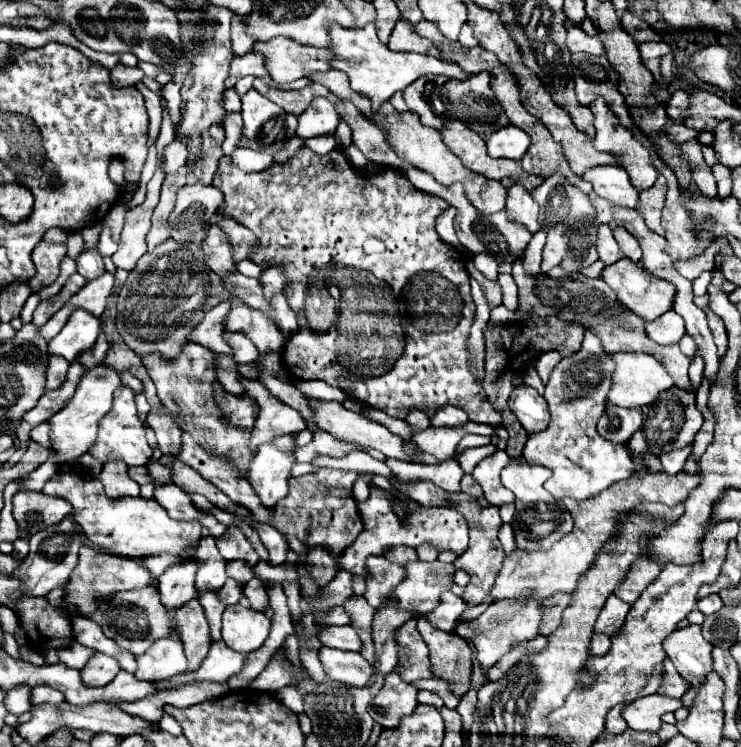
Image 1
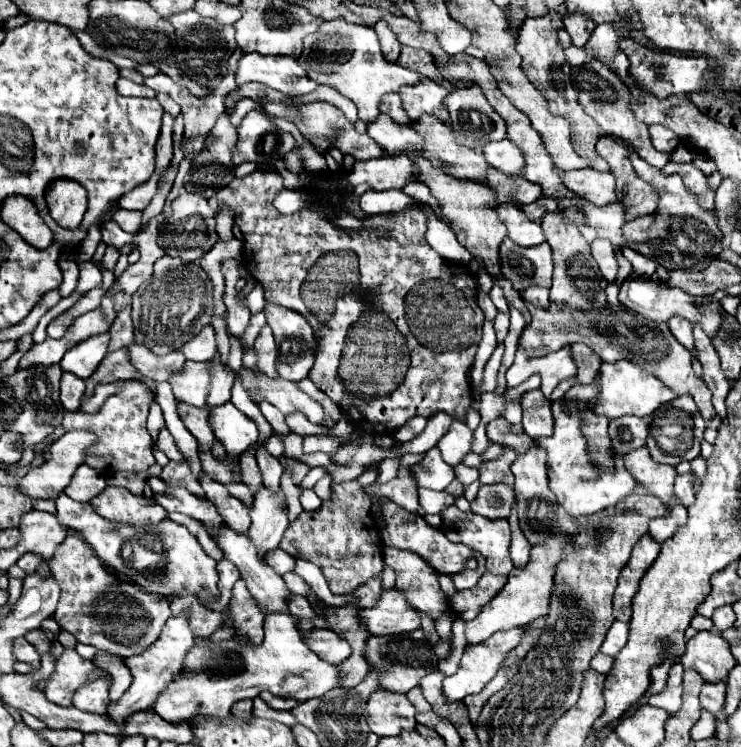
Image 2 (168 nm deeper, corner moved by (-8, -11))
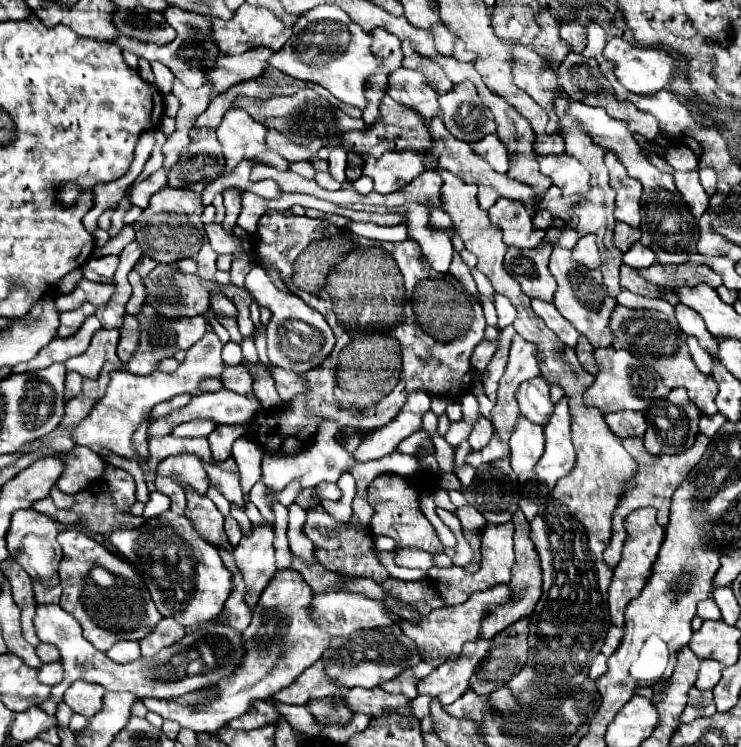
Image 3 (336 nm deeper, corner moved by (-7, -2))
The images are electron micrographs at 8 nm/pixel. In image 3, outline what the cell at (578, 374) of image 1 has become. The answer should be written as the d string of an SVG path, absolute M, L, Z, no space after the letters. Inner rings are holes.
M561 398L555 404L555 412L545 424L545 438L545 454L539 458L535 474L553 490L557 480L567 476L575 466L575 448L571 444L571 416L567 408L567 398Z

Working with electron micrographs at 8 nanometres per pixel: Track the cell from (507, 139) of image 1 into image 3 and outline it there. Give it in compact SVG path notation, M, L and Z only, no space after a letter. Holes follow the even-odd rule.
M489 134L489 136L481 138L479 142L475 142L473 150L475 150L475 154L479 154L483 160L487 160L489 166L491 166L495 172L507 172L507 168L509 168L507 146L505 146L495 134Z

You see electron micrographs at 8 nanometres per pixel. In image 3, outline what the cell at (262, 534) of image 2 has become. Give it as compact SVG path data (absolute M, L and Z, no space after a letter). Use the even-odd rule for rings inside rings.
M265 522L263 526L253 526L251 536L243 536L239 546L233 548L235 562L243 570L243 582L247 586L247 606L253 612L259 594L267 588L267 582L275 576L275 548L273 548L273 528Z

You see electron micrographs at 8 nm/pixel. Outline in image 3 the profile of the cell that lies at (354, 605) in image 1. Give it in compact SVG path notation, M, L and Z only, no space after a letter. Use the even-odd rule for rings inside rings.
M315 662L291 686L277 692L275 700L283 704L307 704L309 698L327 698L333 694L341 696L341 686L325 676L321 662Z

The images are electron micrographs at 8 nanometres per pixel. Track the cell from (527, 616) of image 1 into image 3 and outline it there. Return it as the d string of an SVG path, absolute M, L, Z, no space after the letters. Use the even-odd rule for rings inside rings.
M491 640L467 642L461 654L447 658L443 666L435 668L429 676L417 682L417 692L437 698L443 706L453 704L469 688L469 678L487 656Z

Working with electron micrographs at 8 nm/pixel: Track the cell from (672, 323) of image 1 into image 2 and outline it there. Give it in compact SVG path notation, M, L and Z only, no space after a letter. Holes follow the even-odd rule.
M672 317L672 319L668 321L668 327L670 327L672 335L674 335L688 351L694 349L694 337L692 337L692 323L690 323L690 321L686 321L686 319L682 319L682 317Z

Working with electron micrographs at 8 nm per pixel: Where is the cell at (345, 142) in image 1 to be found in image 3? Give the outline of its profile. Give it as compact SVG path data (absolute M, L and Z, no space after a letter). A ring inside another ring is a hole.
M353 152L347 154L347 180L355 180L361 176L361 170L363 170L363 158L361 156L355 156Z

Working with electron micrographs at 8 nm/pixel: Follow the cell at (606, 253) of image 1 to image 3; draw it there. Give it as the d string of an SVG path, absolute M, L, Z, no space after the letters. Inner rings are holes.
M587 234L587 236L579 238L577 246L573 248L573 262L579 262L581 266L587 266L589 270L599 268L601 258L599 258L599 250L597 250L593 234Z

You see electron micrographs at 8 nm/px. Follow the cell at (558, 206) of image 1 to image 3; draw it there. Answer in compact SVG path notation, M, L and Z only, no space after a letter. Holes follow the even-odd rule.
M559 244L553 246L551 274L557 278L557 292L555 292L555 306L557 310L573 324L575 330L579 330L593 348L603 348L613 344L613 332L609 328L609 318L615 308L615 300L607 294L607 288L603 286L601 278L595 278L593 272L585 266L579 266L571 260L571 250L561 248Z

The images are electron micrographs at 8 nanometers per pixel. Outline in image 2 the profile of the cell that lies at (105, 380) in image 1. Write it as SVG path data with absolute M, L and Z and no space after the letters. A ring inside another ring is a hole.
M72 429L68 433L64 433L60 439L56 439L52 443L52 459L42 463L38 469L30 469L22 479L20 479L20 489L22 493L30 495L30 497L42 497L42 499L56 499L66 485L70 483L72 475L76 473L76 469L84 463L86 459L86 451L88 447L92 447L92 443L96 441L96 433L86 431L86 429Z

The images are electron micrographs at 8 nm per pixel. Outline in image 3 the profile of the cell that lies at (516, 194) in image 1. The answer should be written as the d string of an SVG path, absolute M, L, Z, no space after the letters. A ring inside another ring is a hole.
M499 198L495 206L489 208L489 220L503 232L503 242L515 248L539 246L545 232L537 230L531 222L527 208L521 202Z

